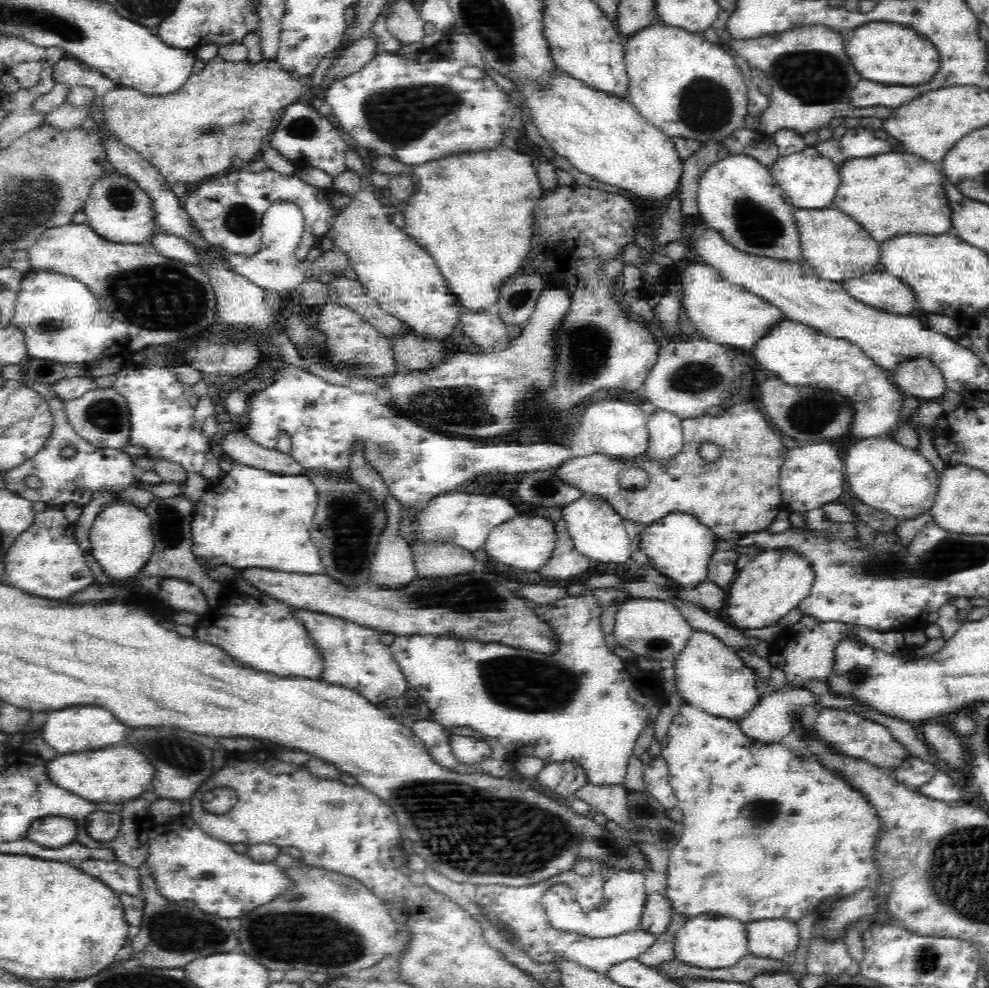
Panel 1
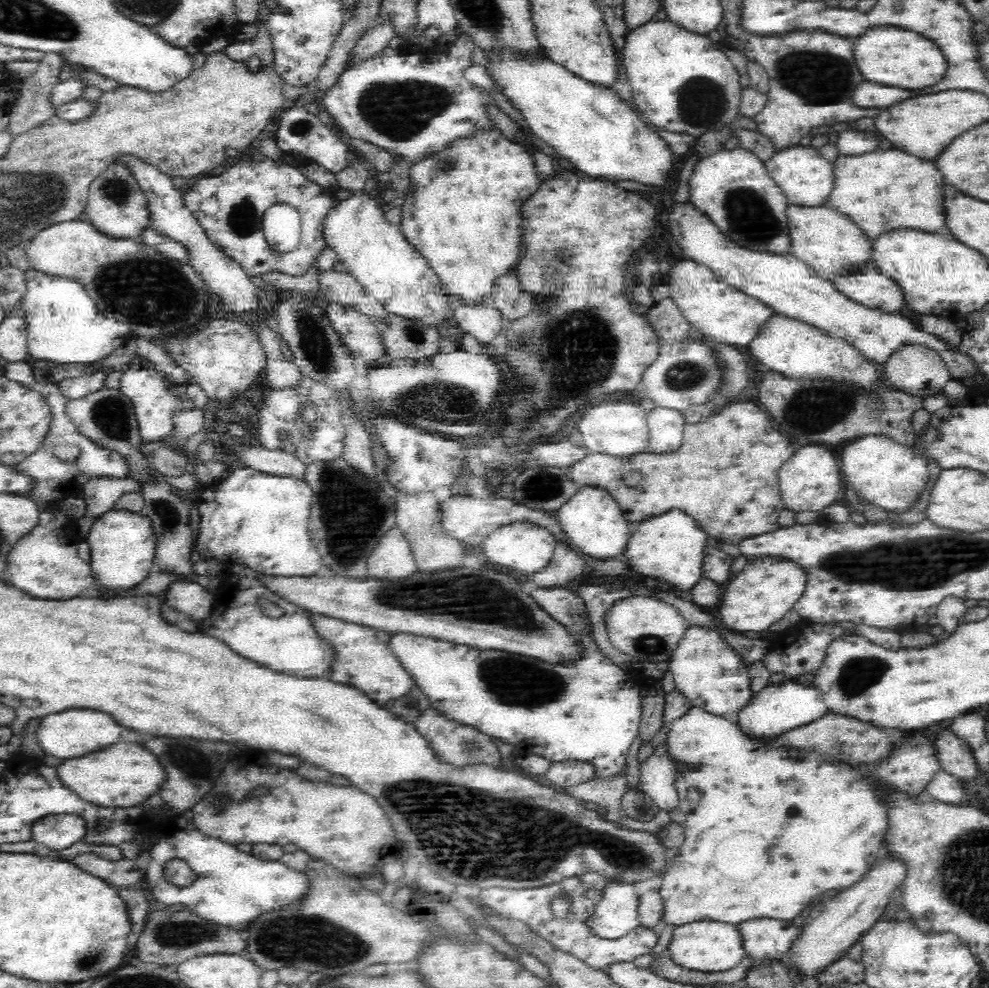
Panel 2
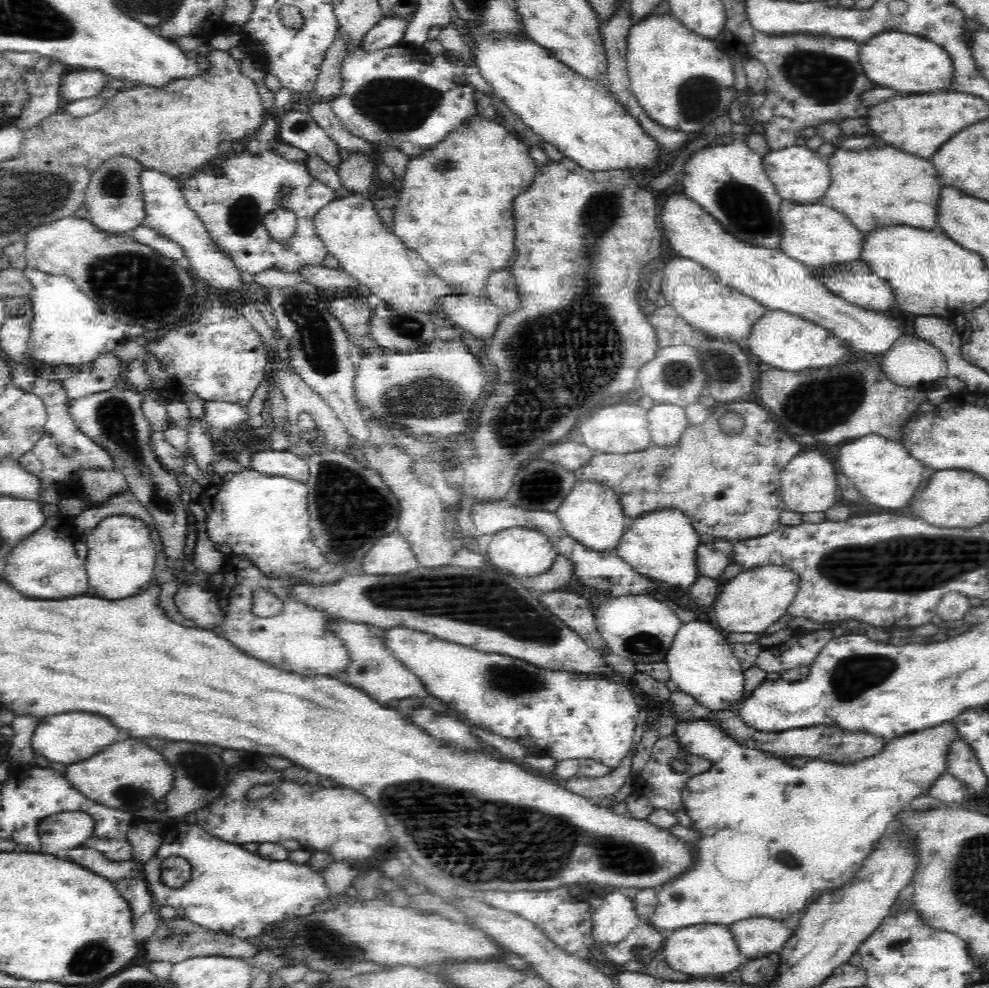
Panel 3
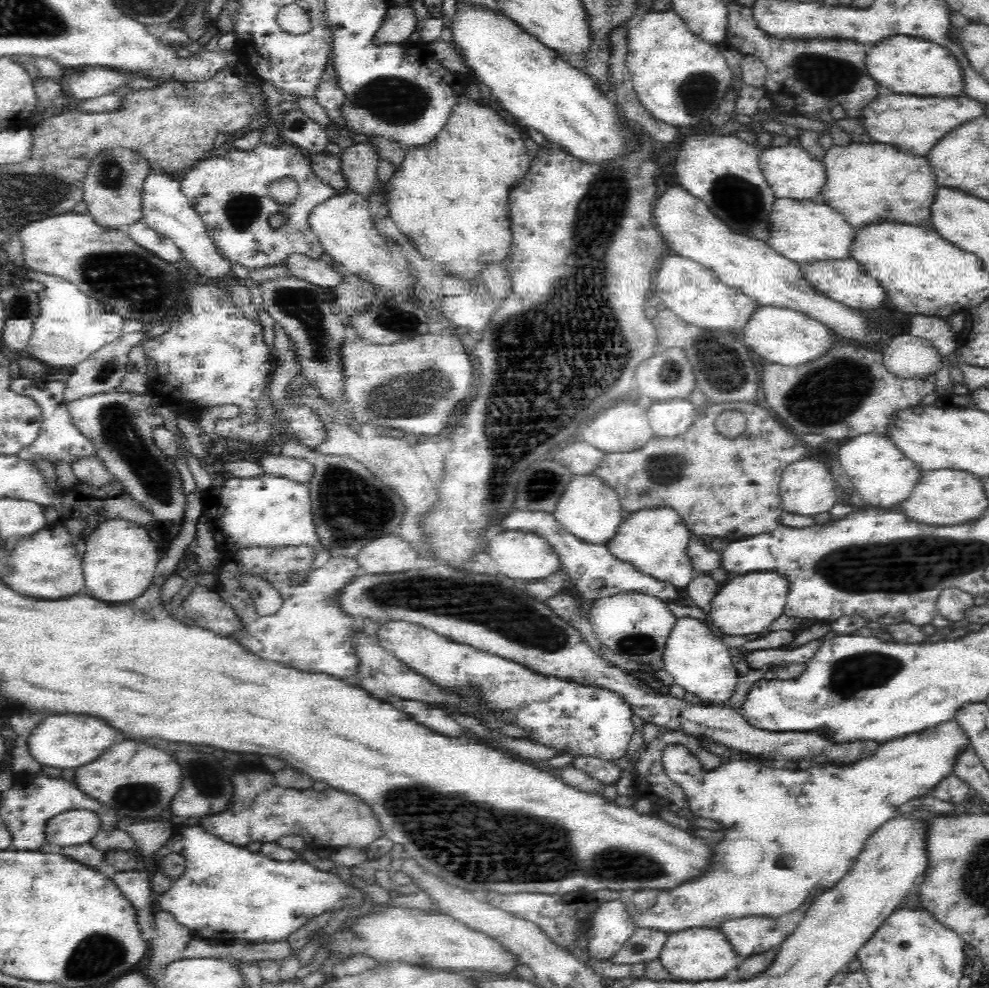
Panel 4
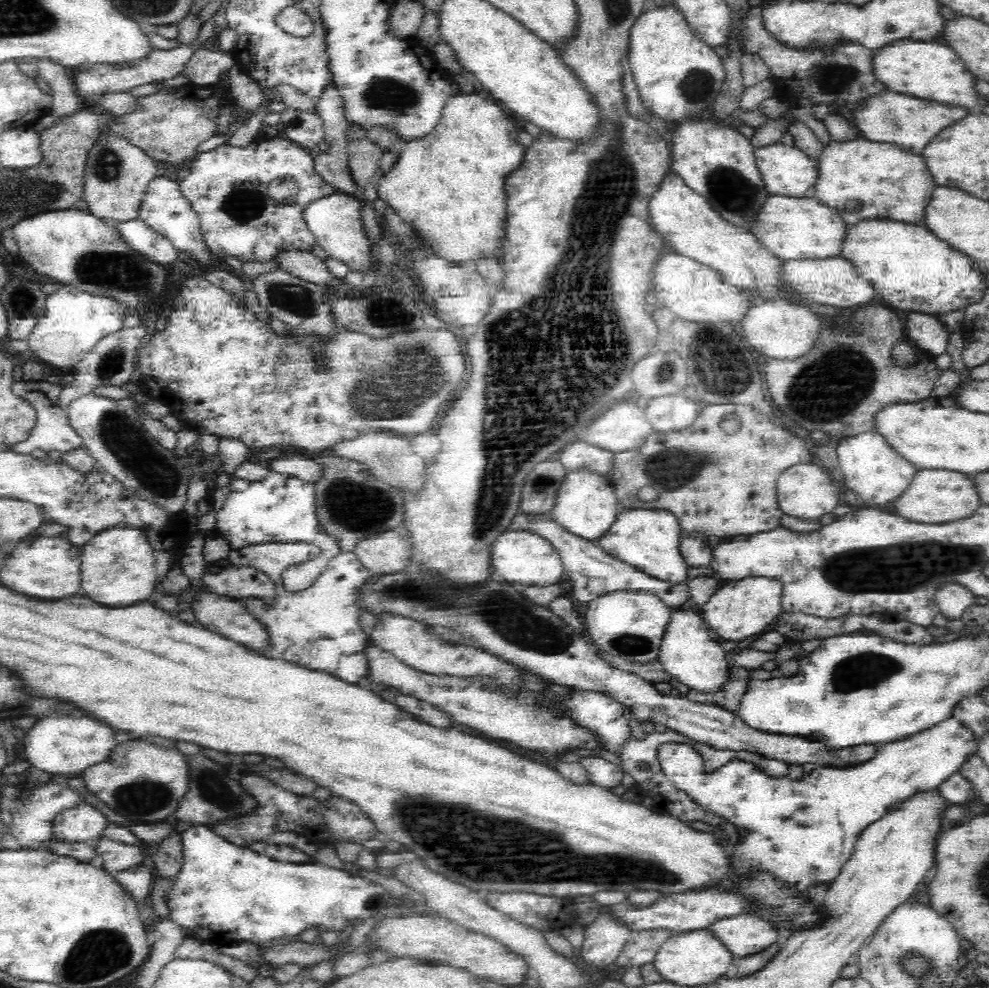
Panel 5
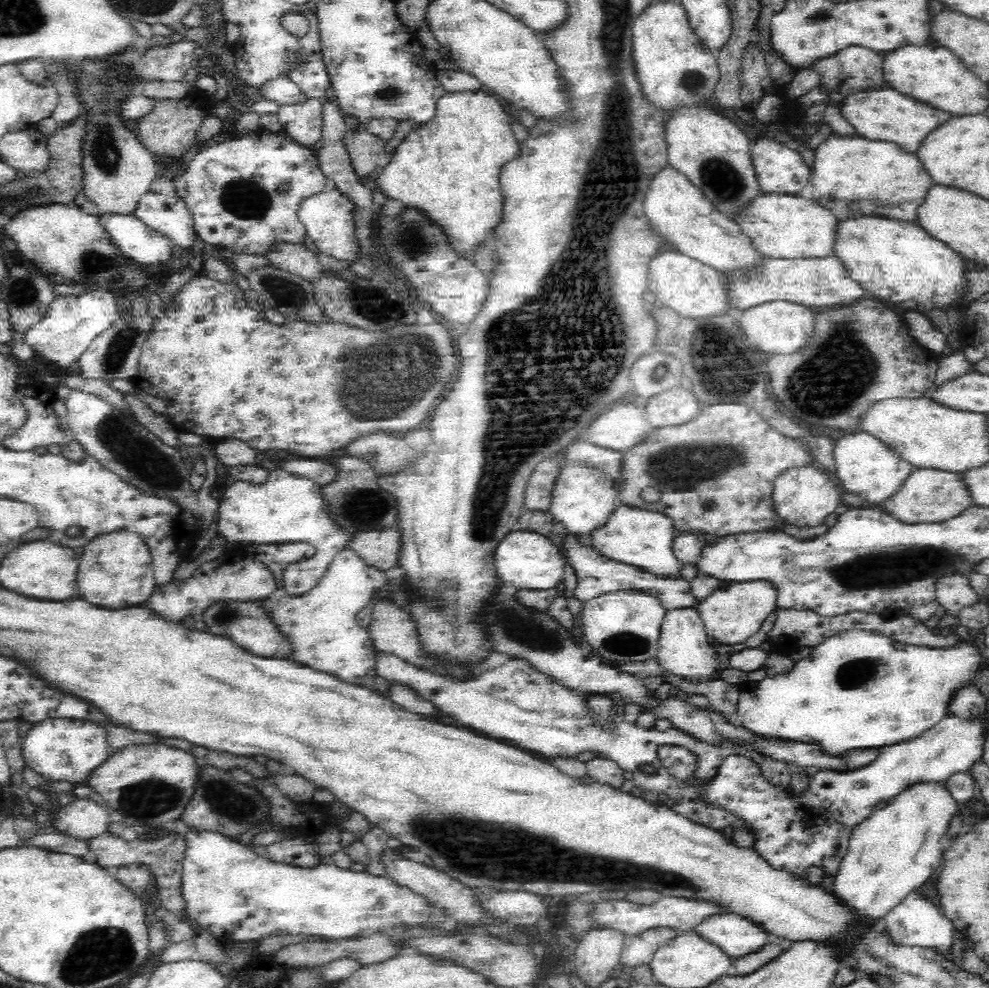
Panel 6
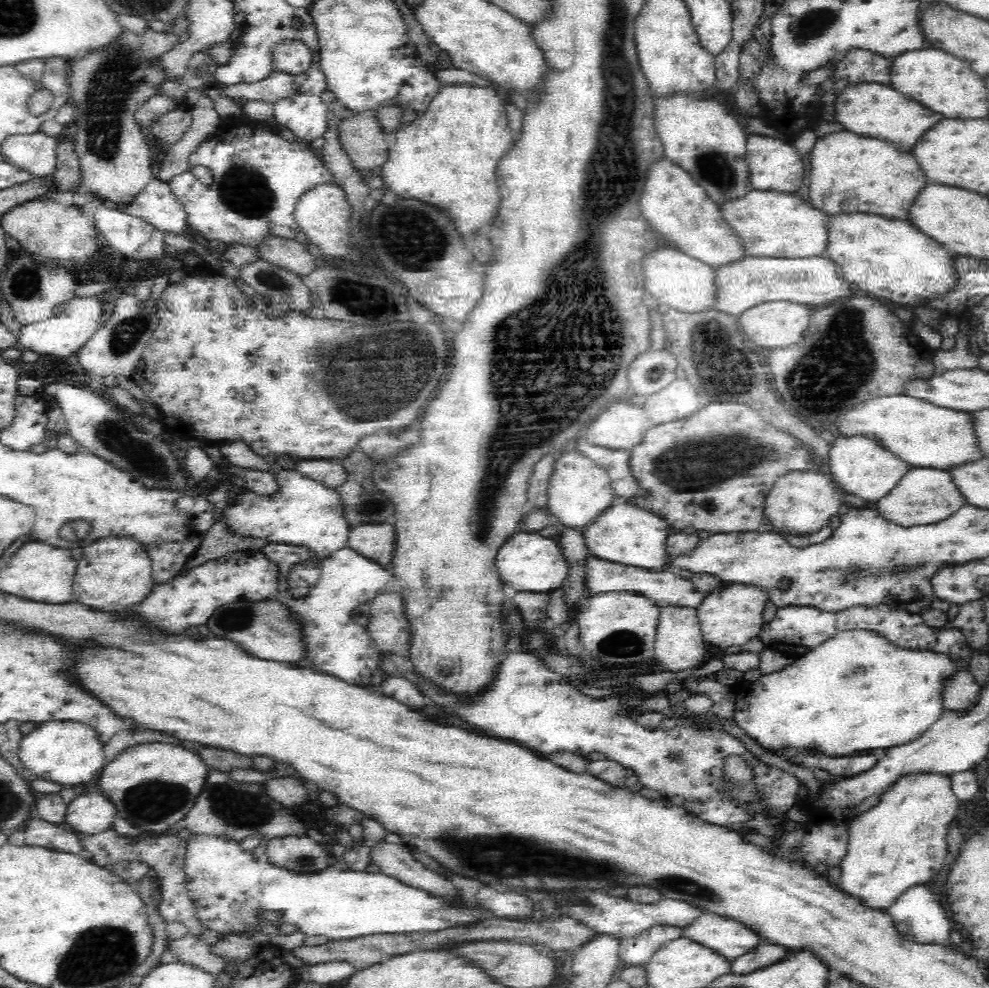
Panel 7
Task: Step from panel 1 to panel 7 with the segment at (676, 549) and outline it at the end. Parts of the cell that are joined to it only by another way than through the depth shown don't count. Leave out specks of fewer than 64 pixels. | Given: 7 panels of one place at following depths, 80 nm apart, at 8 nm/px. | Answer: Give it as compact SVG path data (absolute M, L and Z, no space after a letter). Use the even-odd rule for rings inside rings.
M615 500L608 510L598 514L596 520L586 524L580 532L591 556L624 566L666 572L668 553L664 551L664 542L668 538L667 526L666 520L652 511L643 510L631 502Z

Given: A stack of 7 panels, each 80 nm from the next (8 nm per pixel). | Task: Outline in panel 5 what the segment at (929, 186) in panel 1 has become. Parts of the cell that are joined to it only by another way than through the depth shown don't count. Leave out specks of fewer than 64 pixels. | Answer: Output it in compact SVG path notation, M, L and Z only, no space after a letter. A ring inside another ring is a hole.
M830 142L815 160L818 177L814 198L831 208L844 222L862 219L890 219L896 222L922 222L924 206L934 190L934 180L920 156L904 152L888 142Z

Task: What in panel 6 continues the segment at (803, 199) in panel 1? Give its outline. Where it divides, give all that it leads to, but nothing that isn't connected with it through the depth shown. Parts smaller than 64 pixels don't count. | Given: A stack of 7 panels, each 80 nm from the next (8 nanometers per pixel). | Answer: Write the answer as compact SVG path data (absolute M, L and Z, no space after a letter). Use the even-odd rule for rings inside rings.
M756 137L749 142L752 167L762 193L782 193L798 195L809 183L811 170L799 148L789 148L781 143L781 138Z

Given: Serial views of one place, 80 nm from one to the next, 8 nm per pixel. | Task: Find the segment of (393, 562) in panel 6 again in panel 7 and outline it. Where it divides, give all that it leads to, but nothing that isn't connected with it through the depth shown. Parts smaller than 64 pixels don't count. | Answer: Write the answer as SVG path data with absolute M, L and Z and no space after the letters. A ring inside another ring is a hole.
M391 522L378 524L358 524L351 526L347 547L366 555L380 565L389 567L395 548L396 536Z

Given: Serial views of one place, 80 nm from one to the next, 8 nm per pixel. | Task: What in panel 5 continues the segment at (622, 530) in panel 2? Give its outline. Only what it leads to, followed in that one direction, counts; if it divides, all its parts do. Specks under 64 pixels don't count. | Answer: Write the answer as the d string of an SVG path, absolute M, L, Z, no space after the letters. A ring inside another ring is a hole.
M576 469L567 471L563 476L555 494L554 506L548 515L567 532L586 541L595 541L604 532L608 532L608 528L614 524L619 511L617 496L608 475Z

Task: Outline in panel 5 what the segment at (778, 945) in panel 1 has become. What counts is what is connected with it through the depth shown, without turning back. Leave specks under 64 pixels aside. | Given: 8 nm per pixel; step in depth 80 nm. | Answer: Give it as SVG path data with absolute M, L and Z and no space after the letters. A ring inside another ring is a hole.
M754 912L716 919L705 929L730 951L735 960L756 954L778 940L777 924L769 924Z

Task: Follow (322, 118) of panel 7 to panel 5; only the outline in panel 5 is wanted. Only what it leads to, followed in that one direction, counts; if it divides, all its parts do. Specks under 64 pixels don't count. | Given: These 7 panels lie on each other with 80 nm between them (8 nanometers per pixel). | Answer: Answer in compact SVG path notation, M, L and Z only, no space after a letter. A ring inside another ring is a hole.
M285 107L280 111L281 135L309 151L316 151L324 138L322 119L317 109L300 110Z

